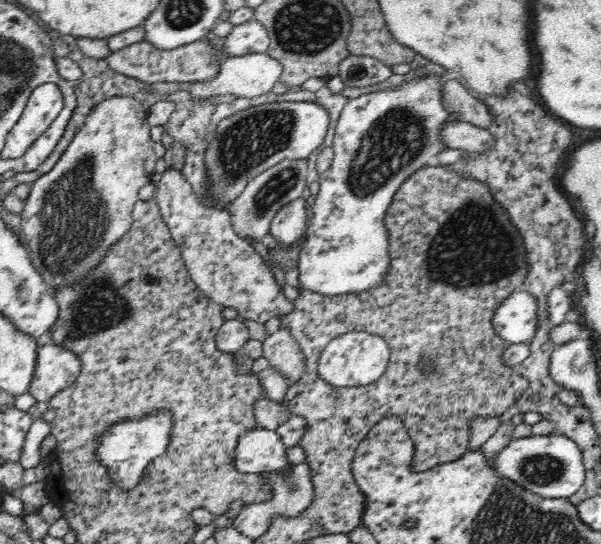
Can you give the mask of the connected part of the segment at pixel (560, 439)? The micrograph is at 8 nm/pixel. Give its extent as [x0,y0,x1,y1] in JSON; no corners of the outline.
[492,433,584,499]

